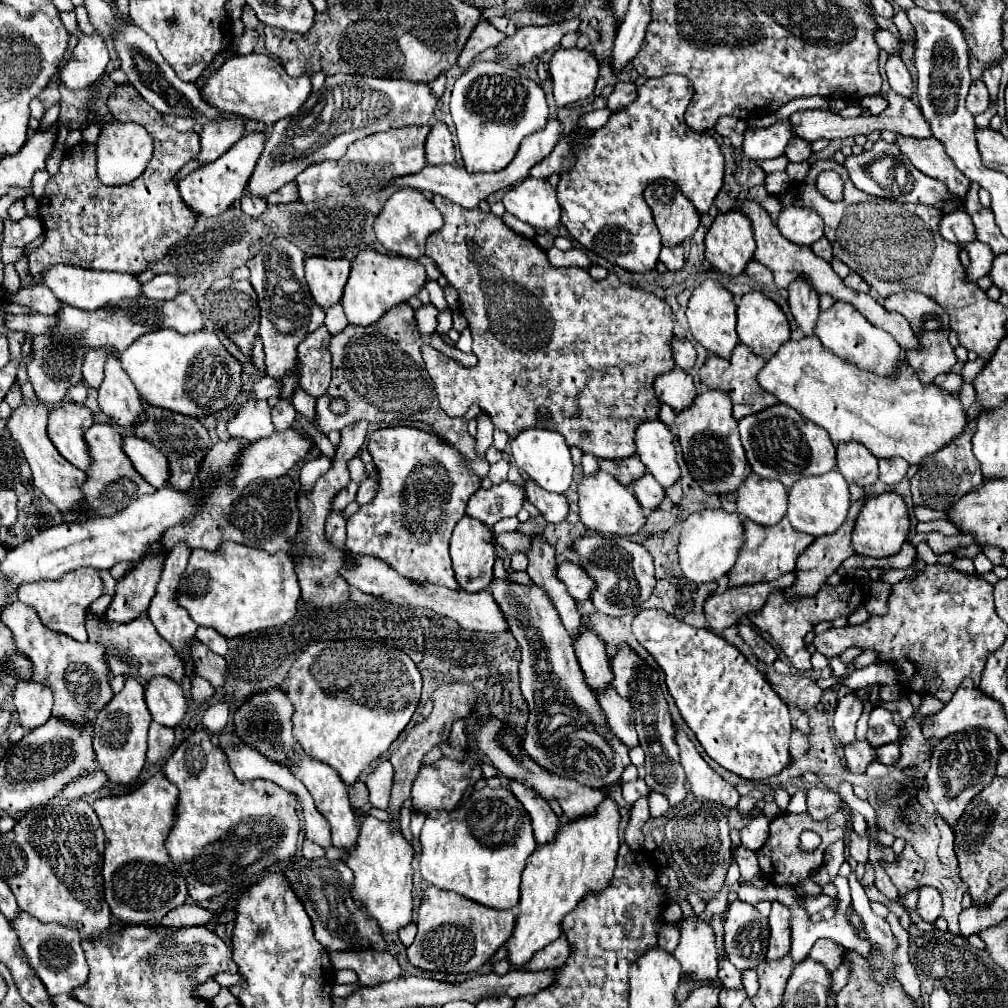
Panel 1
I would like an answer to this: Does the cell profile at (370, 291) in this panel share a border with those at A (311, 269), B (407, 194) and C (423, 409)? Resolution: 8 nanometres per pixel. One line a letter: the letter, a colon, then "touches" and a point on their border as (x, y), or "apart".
A: touches (346, 282)
B: touches (403, 256)
C: touches (378, 317)

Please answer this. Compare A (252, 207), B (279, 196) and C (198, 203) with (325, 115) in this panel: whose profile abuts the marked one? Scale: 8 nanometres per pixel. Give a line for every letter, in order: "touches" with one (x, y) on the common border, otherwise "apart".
A: touches (255, 194)
B: touches (278, 188)
C: touches (257, 161)

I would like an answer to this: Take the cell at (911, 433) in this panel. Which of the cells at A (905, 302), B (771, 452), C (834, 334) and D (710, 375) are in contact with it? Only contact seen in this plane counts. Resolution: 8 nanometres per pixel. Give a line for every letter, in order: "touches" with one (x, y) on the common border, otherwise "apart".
A: touches (916, 372)
B: touches (809, 420)
C: touches (853, 362)
D: touches (761, 386)

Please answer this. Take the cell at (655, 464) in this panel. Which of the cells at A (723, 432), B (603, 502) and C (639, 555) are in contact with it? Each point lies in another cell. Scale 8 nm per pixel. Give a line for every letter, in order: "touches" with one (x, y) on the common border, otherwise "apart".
A: touches (667, 425)
B: apart
C: apart

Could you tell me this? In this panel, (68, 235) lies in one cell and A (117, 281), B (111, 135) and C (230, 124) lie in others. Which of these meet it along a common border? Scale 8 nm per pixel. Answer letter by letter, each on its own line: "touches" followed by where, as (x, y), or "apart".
A: touches (83, 268)
B: touches (146, 165)
C: touches (199, 147)

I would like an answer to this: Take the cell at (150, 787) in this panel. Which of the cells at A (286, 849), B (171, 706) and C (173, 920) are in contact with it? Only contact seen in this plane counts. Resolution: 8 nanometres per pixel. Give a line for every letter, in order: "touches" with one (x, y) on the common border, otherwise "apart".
A: touches (170, 831)
B: apart
C: touches (171, 910)

